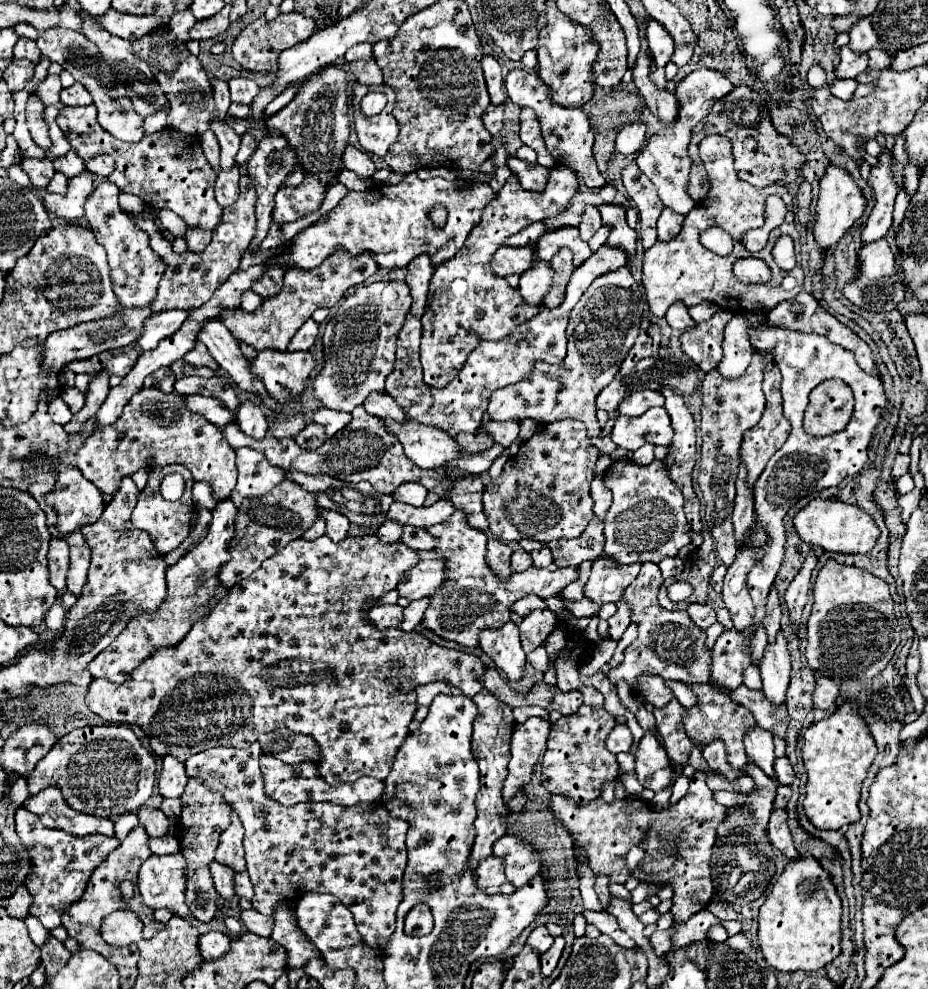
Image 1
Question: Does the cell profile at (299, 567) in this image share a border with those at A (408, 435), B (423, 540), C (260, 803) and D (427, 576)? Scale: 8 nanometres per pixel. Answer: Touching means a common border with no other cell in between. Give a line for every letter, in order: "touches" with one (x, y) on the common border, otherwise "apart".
A: apart
B: touches (408, 546)
C: touches (221, 746)
D: touches (404, 572)

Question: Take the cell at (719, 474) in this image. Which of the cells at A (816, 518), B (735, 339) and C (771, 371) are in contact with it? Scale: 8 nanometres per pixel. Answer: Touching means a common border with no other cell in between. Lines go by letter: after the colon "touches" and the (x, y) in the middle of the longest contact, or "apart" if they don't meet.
A: apart
B: touches (740, 374)
C: touches (762, 412)

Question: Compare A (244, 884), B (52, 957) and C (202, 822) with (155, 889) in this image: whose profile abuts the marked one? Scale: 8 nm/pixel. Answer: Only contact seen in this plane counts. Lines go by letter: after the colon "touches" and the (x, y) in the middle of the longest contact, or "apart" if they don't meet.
A: apart
B: apart
C: touches (185, 883)

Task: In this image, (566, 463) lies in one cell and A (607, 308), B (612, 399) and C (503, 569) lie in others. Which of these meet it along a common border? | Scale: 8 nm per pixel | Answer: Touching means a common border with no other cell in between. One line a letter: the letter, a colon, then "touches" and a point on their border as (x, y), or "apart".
A: touches (570, 418)
B: apart
C: touches (500, 540)

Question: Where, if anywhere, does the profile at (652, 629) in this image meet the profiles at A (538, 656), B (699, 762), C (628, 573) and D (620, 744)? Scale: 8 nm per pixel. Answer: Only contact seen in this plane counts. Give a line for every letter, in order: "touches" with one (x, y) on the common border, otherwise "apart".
A: apart
B: apart
C: touches (630, 582)
D: apart

